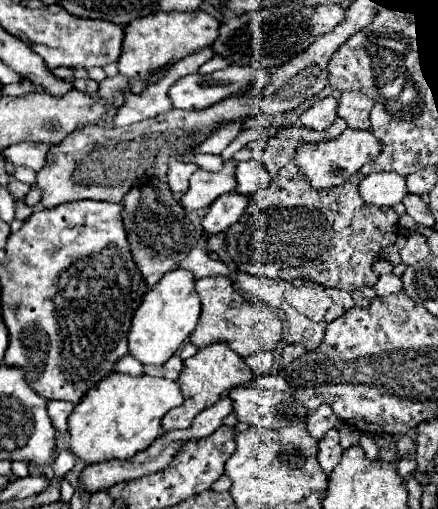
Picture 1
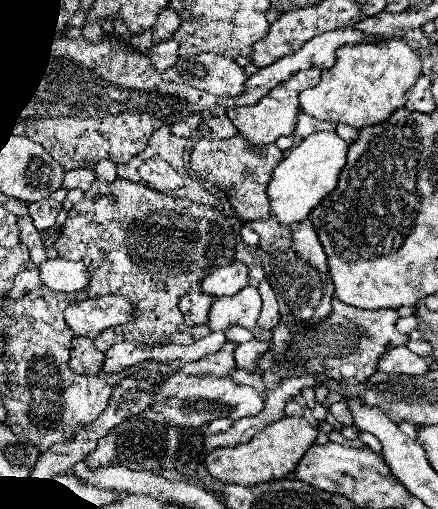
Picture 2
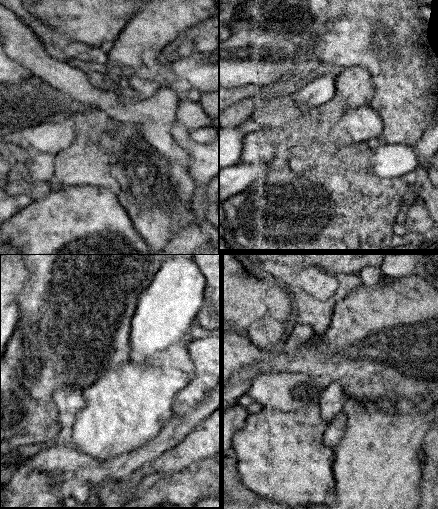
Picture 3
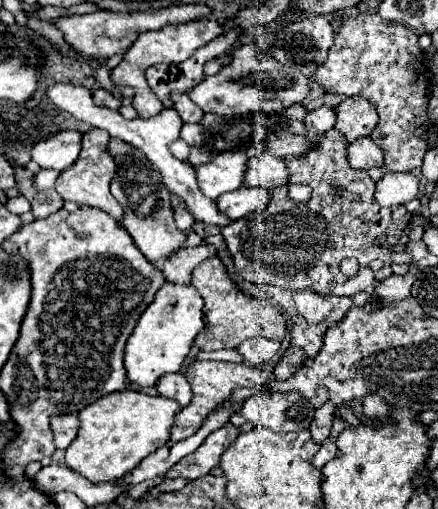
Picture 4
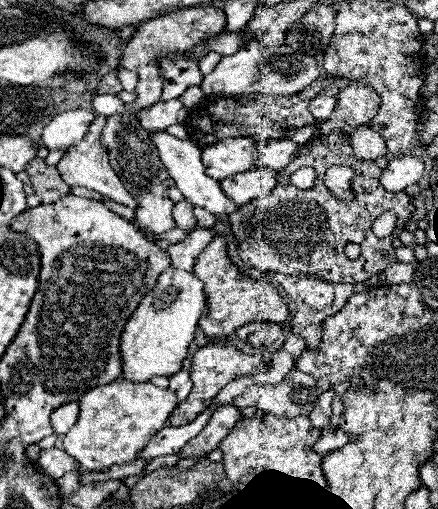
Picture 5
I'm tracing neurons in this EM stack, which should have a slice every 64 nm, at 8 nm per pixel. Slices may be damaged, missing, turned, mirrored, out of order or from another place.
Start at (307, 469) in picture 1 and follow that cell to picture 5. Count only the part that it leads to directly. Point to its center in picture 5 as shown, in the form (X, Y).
(271, 460)

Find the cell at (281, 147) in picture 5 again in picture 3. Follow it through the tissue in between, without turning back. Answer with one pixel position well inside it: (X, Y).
(259, 148)

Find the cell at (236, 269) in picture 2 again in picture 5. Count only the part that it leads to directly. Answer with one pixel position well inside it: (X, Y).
(255, 183)

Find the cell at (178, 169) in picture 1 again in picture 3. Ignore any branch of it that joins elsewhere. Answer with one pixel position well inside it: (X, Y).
(186, 186)

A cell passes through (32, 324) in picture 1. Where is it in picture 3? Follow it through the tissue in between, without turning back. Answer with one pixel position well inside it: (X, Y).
(86, 263)

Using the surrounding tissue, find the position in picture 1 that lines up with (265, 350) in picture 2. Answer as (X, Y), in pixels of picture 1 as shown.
(178, 145)

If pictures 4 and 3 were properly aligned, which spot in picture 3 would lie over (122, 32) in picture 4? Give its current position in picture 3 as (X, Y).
(118, 13)

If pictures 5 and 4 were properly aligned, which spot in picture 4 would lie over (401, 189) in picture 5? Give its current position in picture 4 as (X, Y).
(399, 203)

